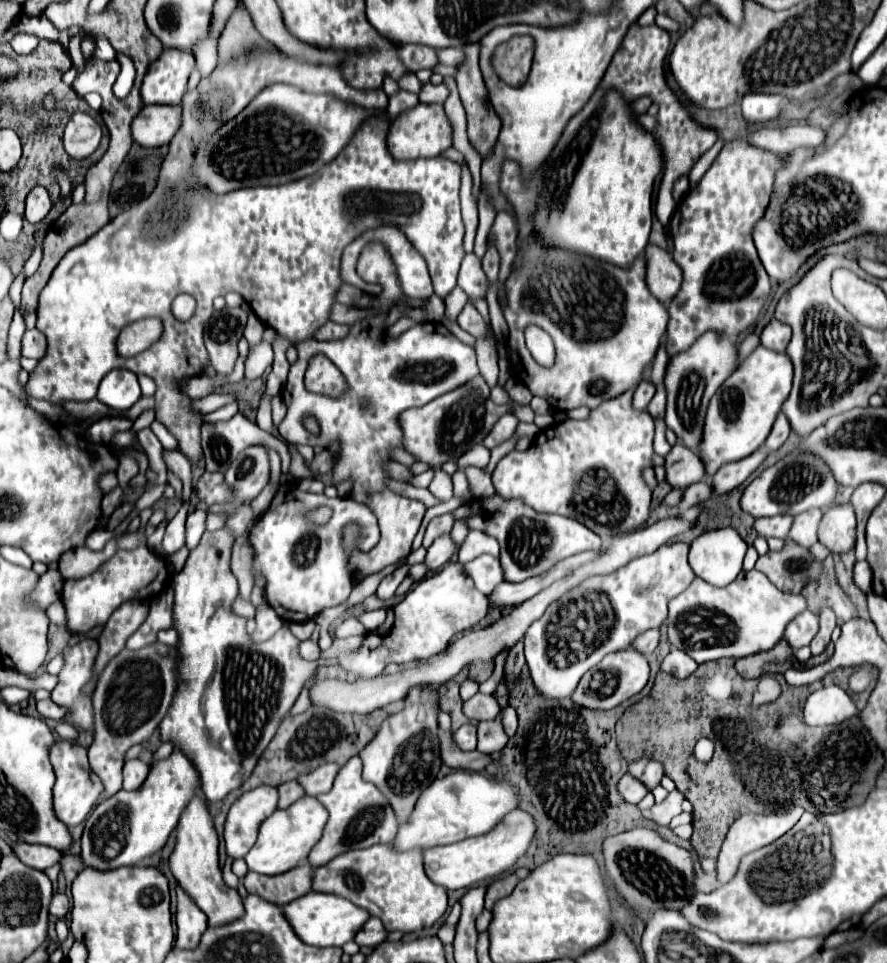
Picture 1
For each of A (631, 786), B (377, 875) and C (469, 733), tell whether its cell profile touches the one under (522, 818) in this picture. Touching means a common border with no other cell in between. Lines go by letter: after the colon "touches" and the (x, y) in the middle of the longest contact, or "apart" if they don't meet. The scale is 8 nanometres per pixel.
A: apart
B: touches (429, 877)
C: apart

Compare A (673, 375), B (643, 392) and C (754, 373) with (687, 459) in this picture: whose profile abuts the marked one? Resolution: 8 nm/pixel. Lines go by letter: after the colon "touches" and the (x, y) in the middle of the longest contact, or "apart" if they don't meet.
A: touches (688, 448)
B: apart
C: touches (704, 464)

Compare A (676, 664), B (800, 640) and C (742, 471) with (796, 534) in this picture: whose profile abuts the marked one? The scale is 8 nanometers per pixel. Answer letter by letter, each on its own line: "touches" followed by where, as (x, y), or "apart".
A: apart
B: apart
C: apart

